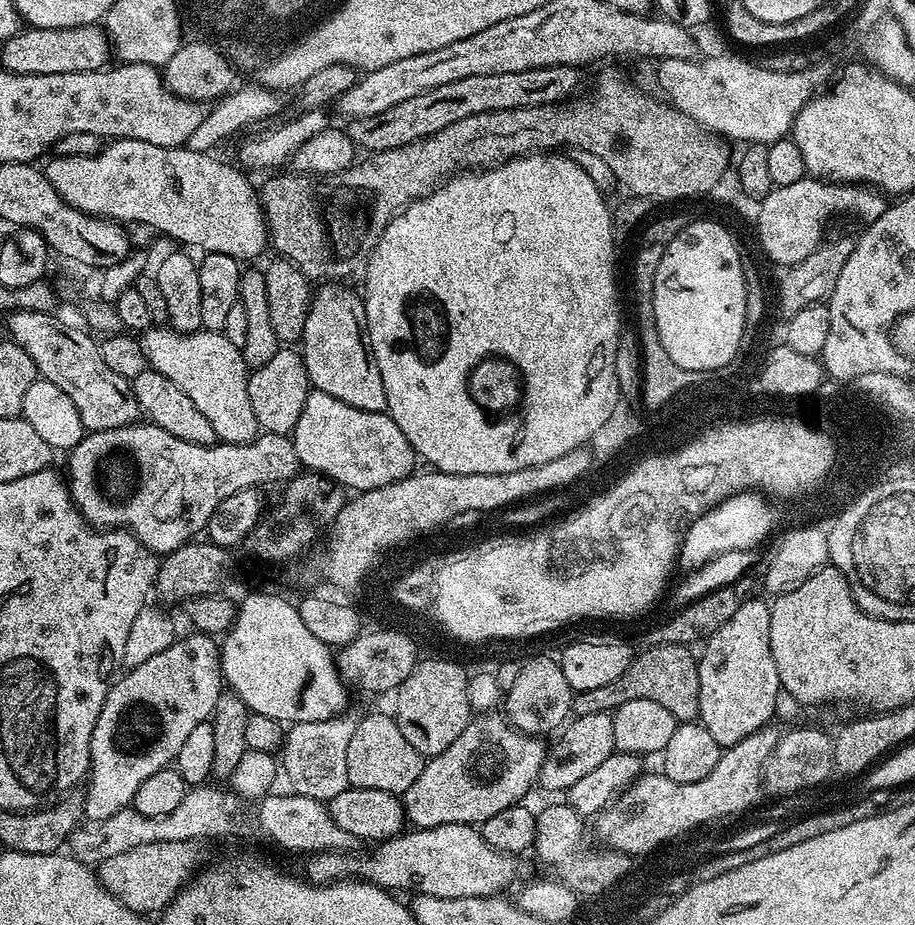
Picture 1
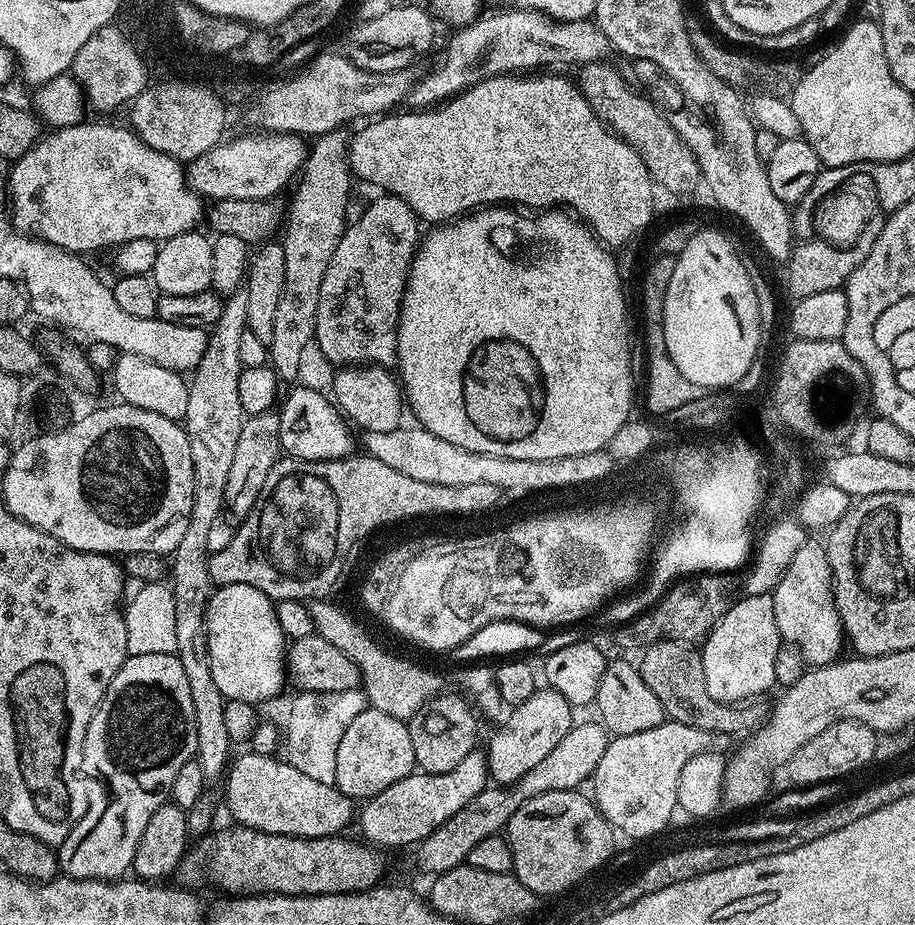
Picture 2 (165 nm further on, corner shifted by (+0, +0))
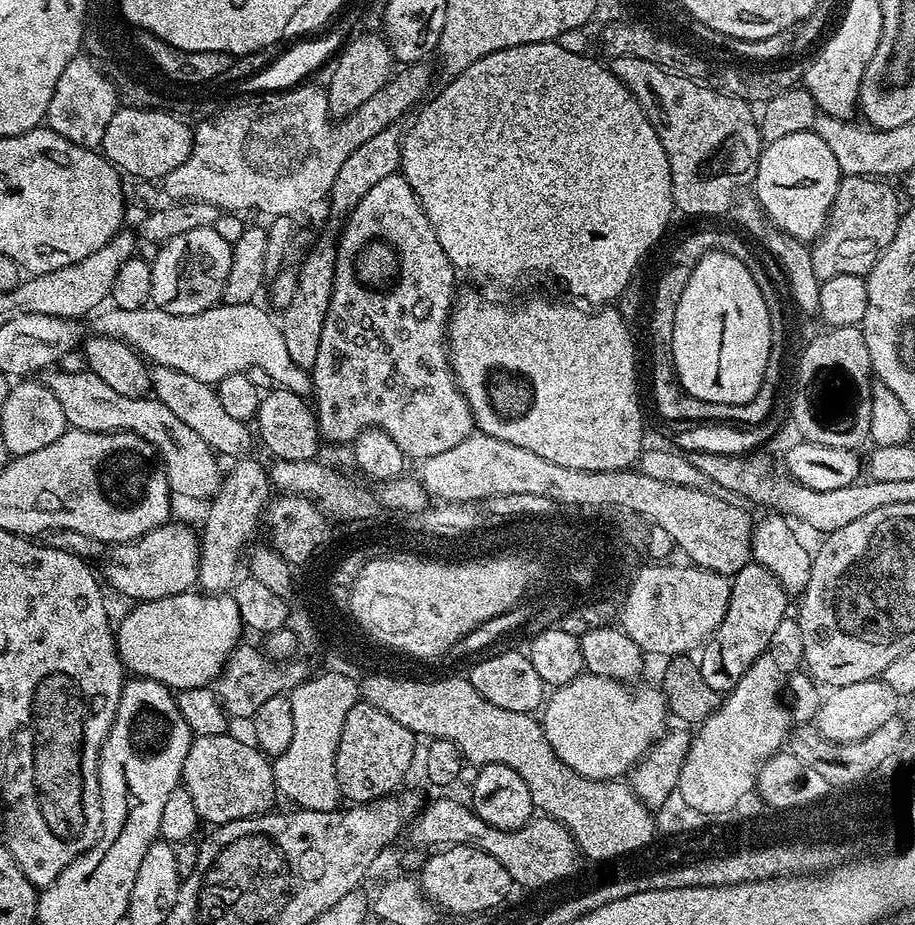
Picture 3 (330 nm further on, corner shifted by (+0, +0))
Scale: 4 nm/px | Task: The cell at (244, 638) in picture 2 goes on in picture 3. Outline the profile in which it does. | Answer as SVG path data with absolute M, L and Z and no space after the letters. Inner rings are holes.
M200 590L174 594L157 600L146 600L132 606L115 629L116 653L133 677L157 680L170 689L209 687L224 671L230 653L241 643L242 625L235 595L205 594Z

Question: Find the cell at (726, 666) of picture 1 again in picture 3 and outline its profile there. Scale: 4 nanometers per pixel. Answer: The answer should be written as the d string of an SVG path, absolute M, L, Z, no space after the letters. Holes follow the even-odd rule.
M749 562L731 577L731 581L732 594L726 614L720 625L712 631L698 656L706 686L721 694L731 693L753 662L771 649L774 632L789 611L789 593L778 578L762 565Z

